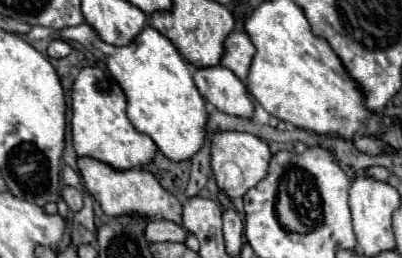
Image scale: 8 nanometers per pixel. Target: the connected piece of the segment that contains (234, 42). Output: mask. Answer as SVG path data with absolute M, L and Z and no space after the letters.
M233 31L227 35L223 49L225 51L221 55L221 65L231 69L239 79L245 79L255 53L251 39L243 31Z

